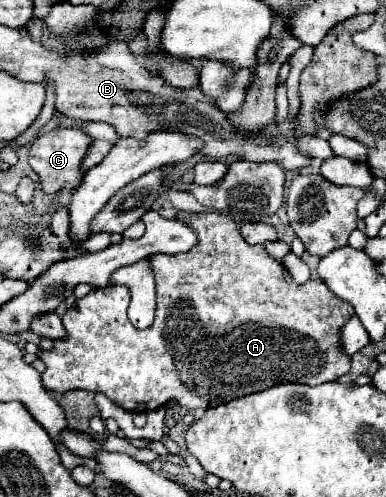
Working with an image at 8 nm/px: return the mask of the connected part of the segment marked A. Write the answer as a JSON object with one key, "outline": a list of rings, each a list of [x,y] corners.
{"outline":[[[196,213],[188,215],[182,219],[196,235],[198,243],[194,249],[186,253],[176,253],[176,255],[162,255],[154,253],[150,255],[150,267],[154,273],[156,281],[156,317],[154,323],[148,329],[136,329],[128,317],[126,309],[130,305],[130,289],[126,285],[116,285],[116,287],[106,287],[106,289],[96,289],[90,295],[76,299],[74,305],[66,311],[62,317],[62,323],[68,331],[68,339],[54,343],[54,351],[42,351],[38,353],[40,359],[46,363],[46,371],[42,373],[42,383],[46,385],[48,391],[54,393],[66,393],[72,389],[86,389],[92,393],[104,393],[108,399],[112,399],[116,405],[120,405],[126,411],[152,411],[162,407],[164,403],[176,399],[178,405],[186,409],[210,409],[220,403],[228,403],[230,399],[244,397],[256,391],[264,391],[268,387],[274,387],[276,383],[306,383],[306,385],[322,385],[328,381],[336,381],[338,377],[346,375],[350,371],[350,355],[342,351],[340,343],[340,329],[354,317],[354,307],[348,301],[338,299],[322,281],[308,281],[304,285],[296,285],[290,273],[282,267],[280,261],[270,257],[262,245],[248,245],[240,233],[238,223],[234,223],[228,215],[222,213]]]}

